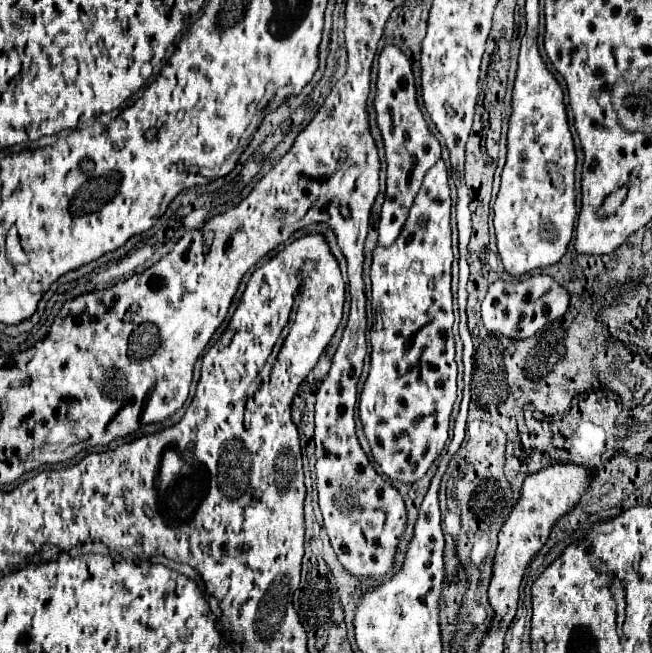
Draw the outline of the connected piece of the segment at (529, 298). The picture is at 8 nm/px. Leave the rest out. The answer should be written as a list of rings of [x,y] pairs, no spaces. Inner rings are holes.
[[[532,275],[524,281],[519,281],[516,286],[515,283],[516,281],[498,279],[490,285],[486,297],[482,299],[482,305],[480,305],[482,325],[489,327],[490,332],[510,337],[510,339],[526,339],[526,337],[532,337],[538,329],[542,329],[546,323],[562,317],[568,311],[570,295],[552,277]],[[513,293],[517,293],[517,297],[505,297],[505,295]]]

